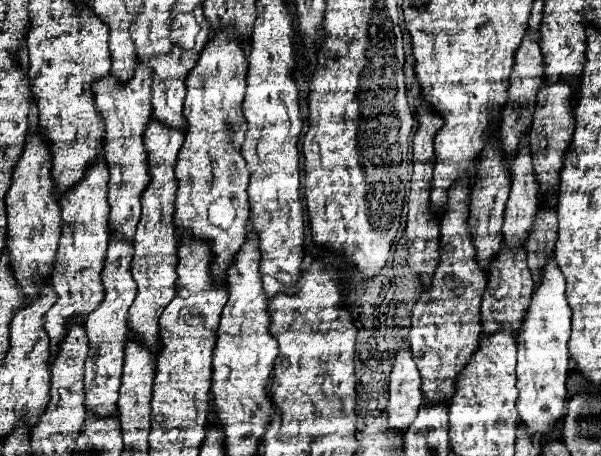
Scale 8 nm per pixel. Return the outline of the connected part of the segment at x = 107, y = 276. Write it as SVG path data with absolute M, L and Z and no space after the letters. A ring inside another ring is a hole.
M110 240L106 262L104 262L104 268L100 274L102 286L104 286L104 300L100 302L100 306L94 312L88 314L86 324L84 324L88 340L90 340L90 354L86 358L86 372L84 372L86 408L90 408L92 412L98 412L100 416L108 416L110 412L116 412L116 400L118 400L118 388L120 388L120 376L122 376L122 364L124 364L124 344L128 338L128 310L130 310L134 296L136 296L136 284L130 276L132 248L134 248L132 242L124 244L124 240Z

